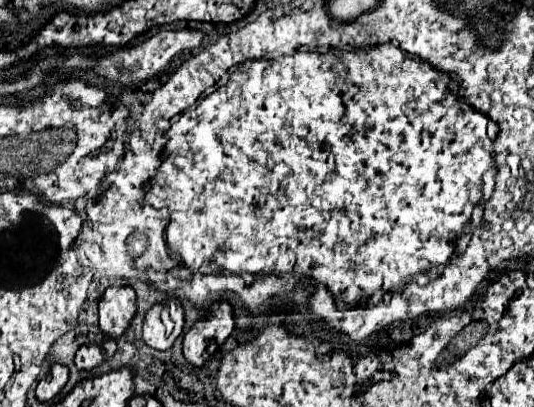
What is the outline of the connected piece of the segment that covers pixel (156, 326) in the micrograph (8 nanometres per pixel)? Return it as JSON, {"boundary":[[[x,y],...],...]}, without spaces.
{"boundary":[[[154,305],[144,319],[144,343],[156,351],[168,351],[178,335],[168,335],[160,319],[164,305]]]}

